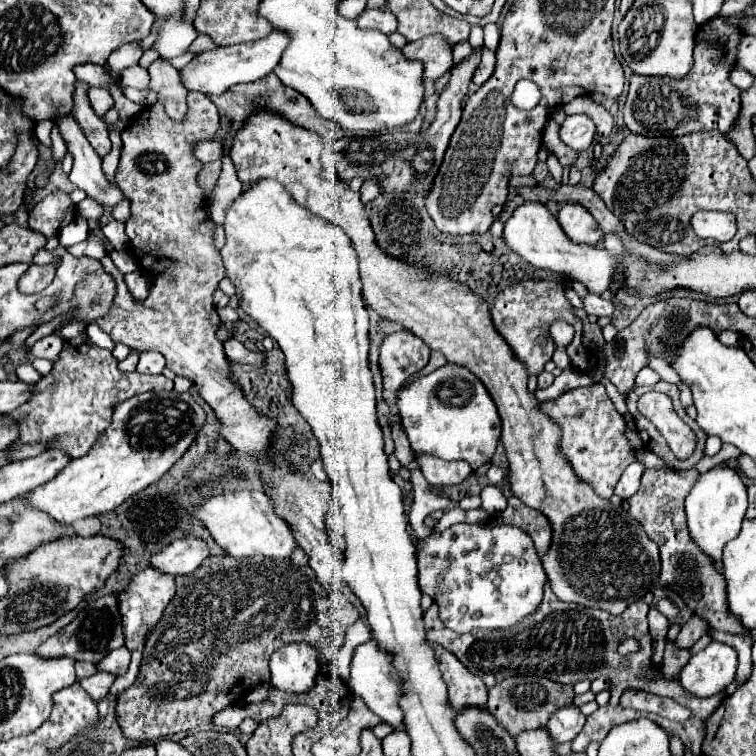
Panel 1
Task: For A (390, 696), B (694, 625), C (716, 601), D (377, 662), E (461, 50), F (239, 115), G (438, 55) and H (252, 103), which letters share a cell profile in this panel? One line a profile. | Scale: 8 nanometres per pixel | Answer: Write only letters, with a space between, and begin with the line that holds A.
A D
B
C
E
F H
G

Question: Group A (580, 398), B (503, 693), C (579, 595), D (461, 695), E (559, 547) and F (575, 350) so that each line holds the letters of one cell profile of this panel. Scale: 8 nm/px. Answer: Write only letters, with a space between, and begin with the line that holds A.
A
B
C E
D
F

